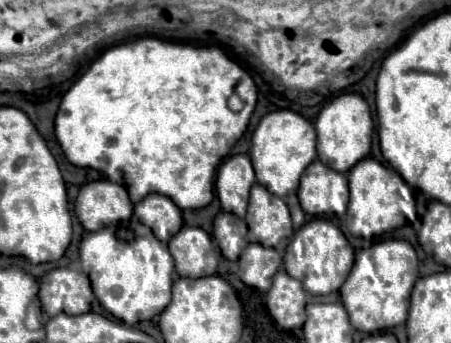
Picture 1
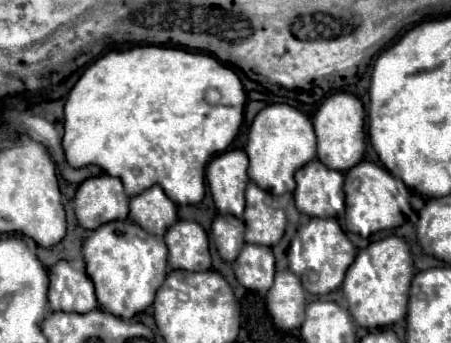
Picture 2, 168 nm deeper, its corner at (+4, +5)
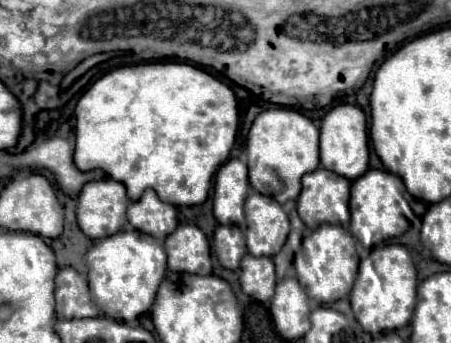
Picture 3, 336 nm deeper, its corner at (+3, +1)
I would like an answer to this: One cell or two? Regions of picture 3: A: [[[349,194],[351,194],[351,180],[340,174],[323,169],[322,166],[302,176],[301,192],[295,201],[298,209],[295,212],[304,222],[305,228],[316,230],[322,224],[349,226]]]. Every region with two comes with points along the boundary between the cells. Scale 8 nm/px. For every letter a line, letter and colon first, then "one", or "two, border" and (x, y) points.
A: one

